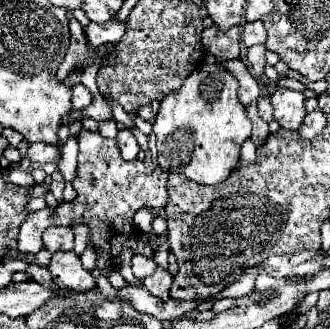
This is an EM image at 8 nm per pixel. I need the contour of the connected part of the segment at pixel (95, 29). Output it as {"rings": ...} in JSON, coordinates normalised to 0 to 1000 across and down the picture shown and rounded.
{"rings":[[[333,58],[321,70],[273,70],[255,82],[261,119],[279,143],[303,143],[315,131],[358,131],[382,106],[382,70]]]}

